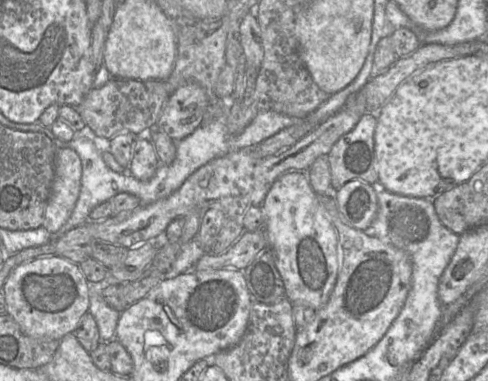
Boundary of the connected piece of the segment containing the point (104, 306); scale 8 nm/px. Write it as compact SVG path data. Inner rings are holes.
M90 284L90 305L88 312L94 317L102 342L115 339L120 312L109 306L101 295L104 284Z

